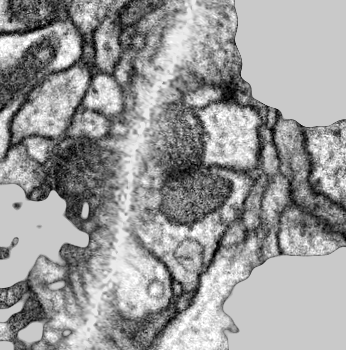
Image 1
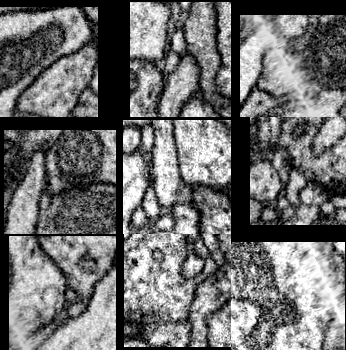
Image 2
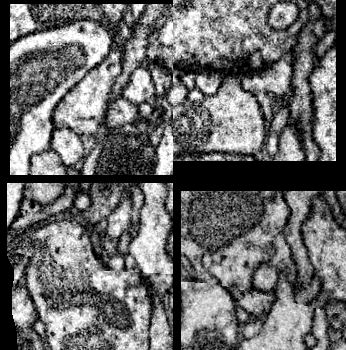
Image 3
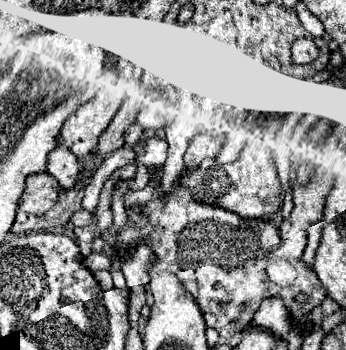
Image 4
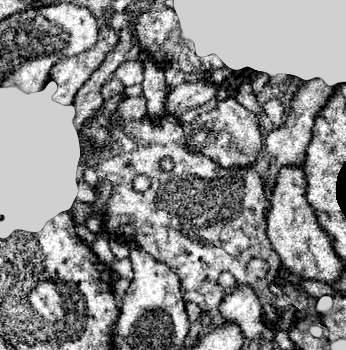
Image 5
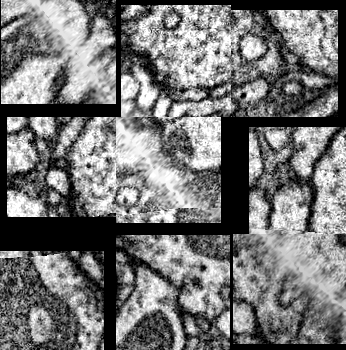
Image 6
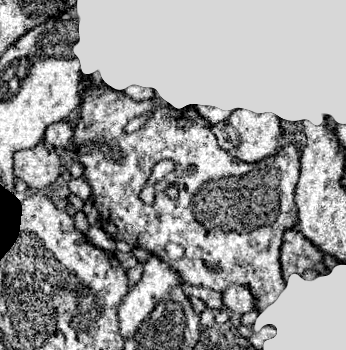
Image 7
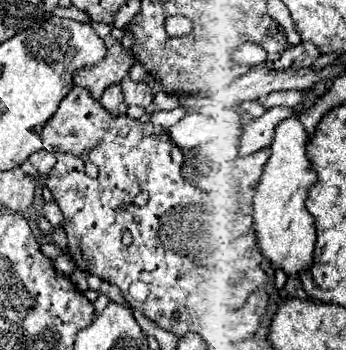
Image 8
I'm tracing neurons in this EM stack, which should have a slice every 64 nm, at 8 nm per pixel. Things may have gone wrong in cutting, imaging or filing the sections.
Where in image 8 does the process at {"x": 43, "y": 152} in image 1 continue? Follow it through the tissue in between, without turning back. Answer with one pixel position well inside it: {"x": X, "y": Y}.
{"x": 44, "y": 162}

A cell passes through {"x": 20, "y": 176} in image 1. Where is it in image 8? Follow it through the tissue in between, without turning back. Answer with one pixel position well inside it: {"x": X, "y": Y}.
{"x": 16, "y": 190}

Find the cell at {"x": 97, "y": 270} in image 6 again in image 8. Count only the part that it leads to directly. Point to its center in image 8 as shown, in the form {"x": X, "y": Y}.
{"x": 65, "y": 264}

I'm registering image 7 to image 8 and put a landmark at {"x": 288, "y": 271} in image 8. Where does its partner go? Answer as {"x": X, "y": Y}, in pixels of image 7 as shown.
{"x": 336, "y": 250}

